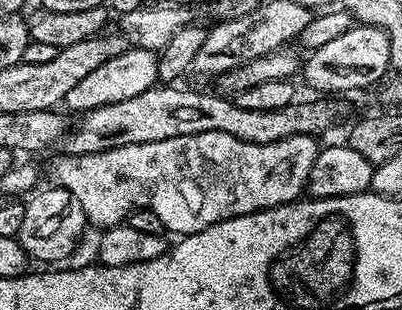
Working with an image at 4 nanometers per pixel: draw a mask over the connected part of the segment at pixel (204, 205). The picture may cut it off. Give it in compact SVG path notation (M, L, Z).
M212 131L167 137L167 141L147 141L139 145L116 147L90 155L57 153L49 163L49 175L56 186L71 193L75 201L83 205L86 224L93 226L94 223L98 229L120 227L132 211L151 209L151 213L157 214L159 221L163 221L166 232L174 231L174 236L184 237L194 235L196 231L207 229L219 221L300 200L308 188L311 167L315 165L318 150L318 140L311 135L283 137L270 143L252 143L239 141L239 137L231 137L231 133Z

